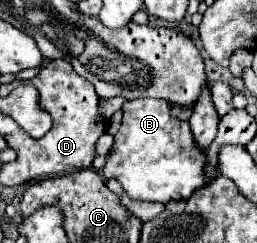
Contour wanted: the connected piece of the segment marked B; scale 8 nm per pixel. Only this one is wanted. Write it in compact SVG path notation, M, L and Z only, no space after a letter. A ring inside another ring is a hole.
M163 99L123 103L123 121L101 173L105 179L117 179L131 197L159 203L189 199L197 189L211 183L207 177L207 151L195 143L187 121L171 117L169 103Z

